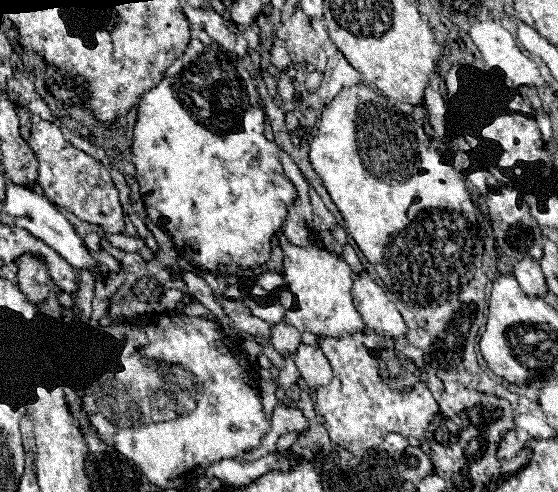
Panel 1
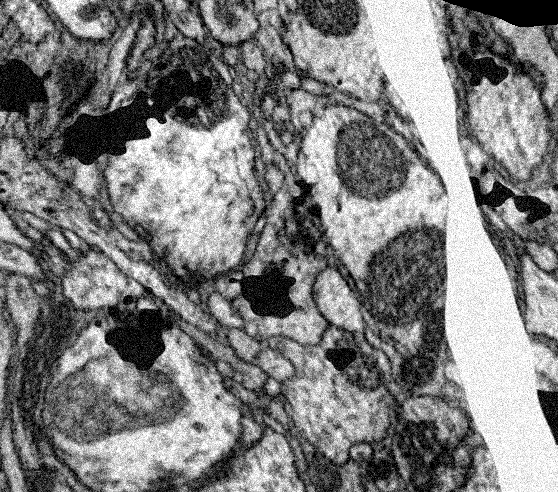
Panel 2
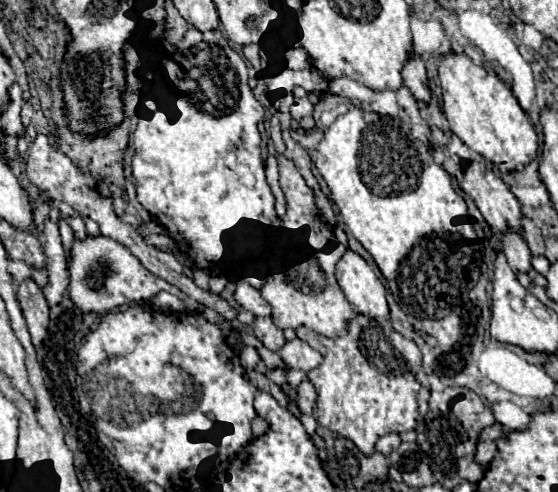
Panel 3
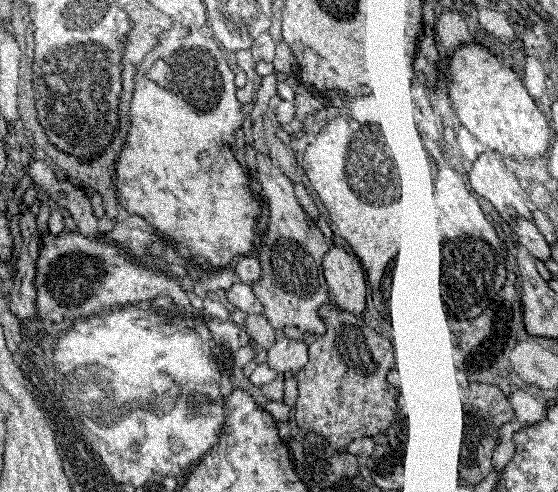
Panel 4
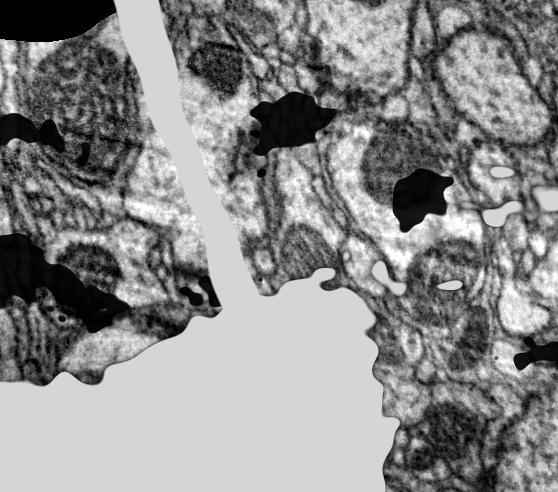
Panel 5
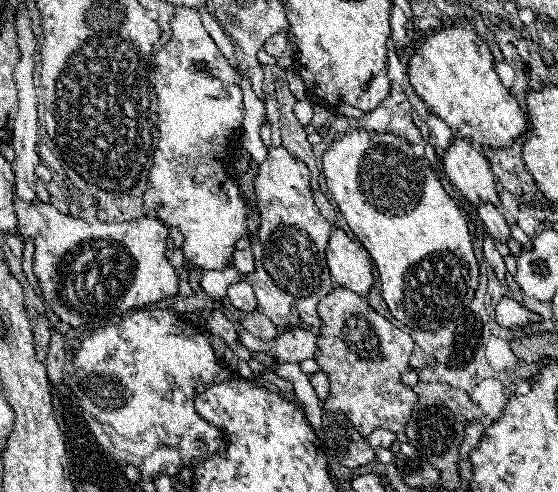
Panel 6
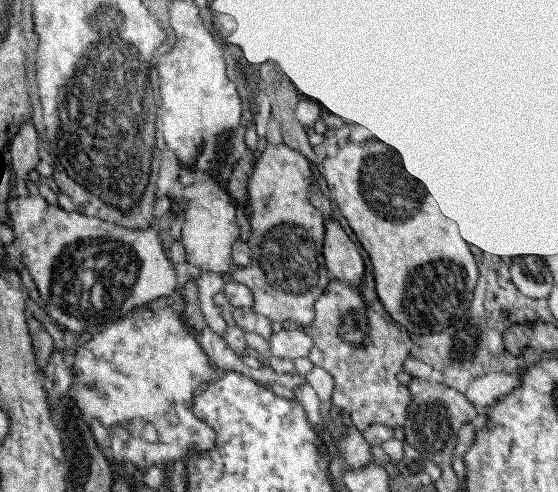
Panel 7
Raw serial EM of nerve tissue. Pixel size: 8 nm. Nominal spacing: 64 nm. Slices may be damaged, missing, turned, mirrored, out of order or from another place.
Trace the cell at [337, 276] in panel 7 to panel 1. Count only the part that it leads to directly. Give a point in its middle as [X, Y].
[381, 316]

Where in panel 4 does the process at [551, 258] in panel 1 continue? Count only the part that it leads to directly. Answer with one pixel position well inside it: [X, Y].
[544, 224]

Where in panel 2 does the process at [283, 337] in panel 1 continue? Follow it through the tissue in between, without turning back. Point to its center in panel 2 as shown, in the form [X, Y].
[247, 348]

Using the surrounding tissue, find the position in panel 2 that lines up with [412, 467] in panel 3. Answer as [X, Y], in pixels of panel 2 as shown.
[381, 476]

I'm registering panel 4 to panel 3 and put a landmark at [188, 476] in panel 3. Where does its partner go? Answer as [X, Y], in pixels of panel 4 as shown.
[164, 479]

